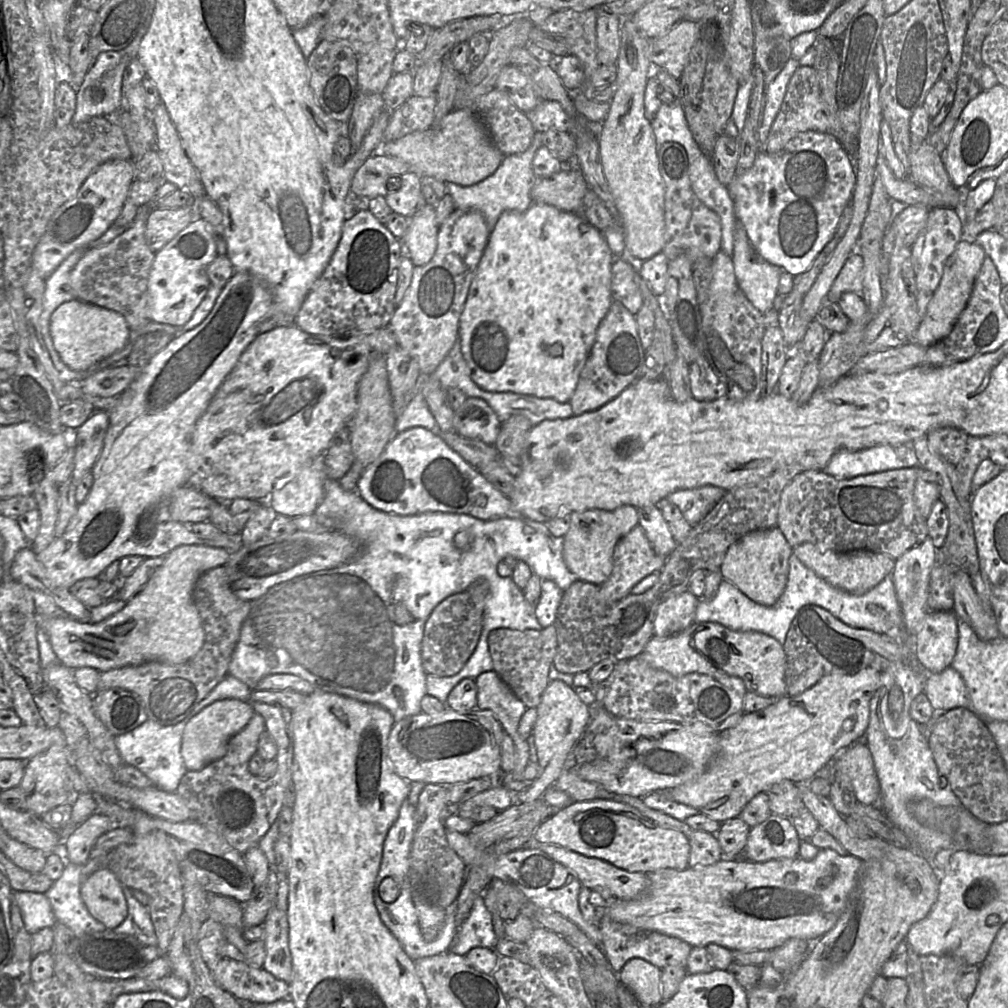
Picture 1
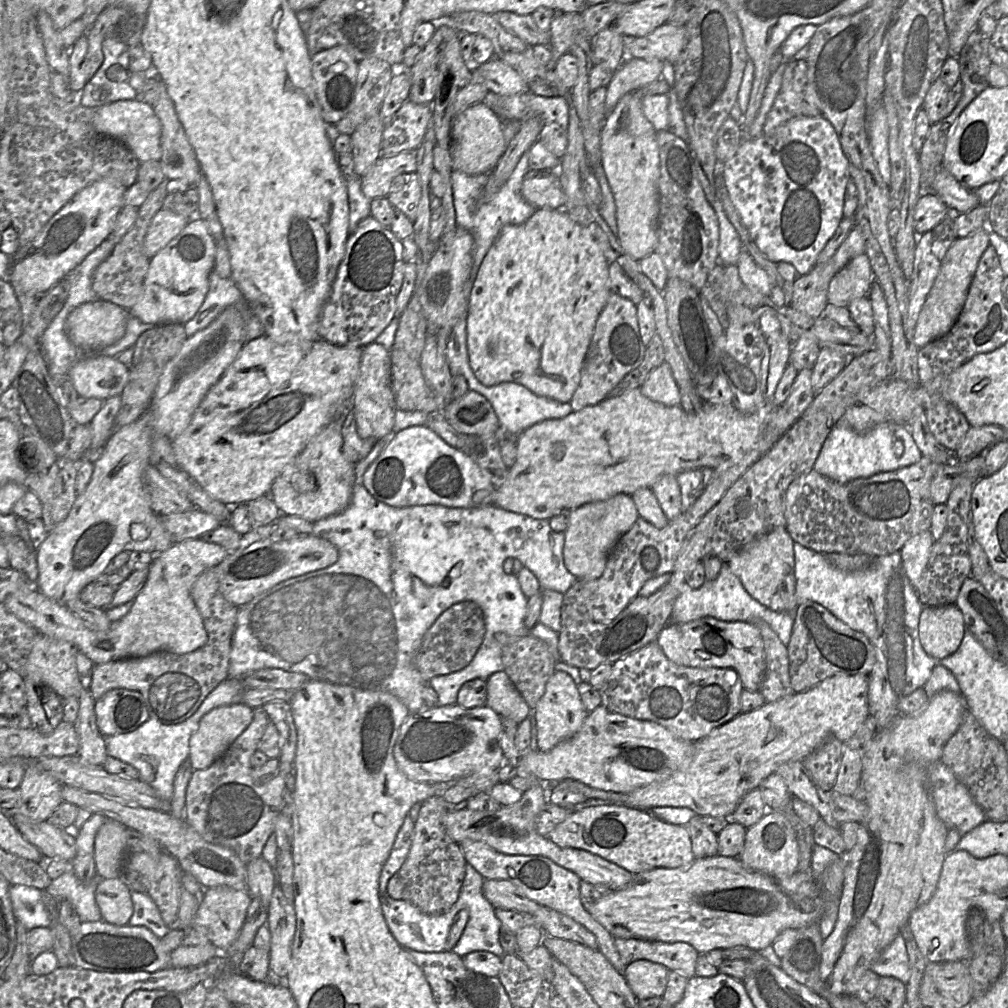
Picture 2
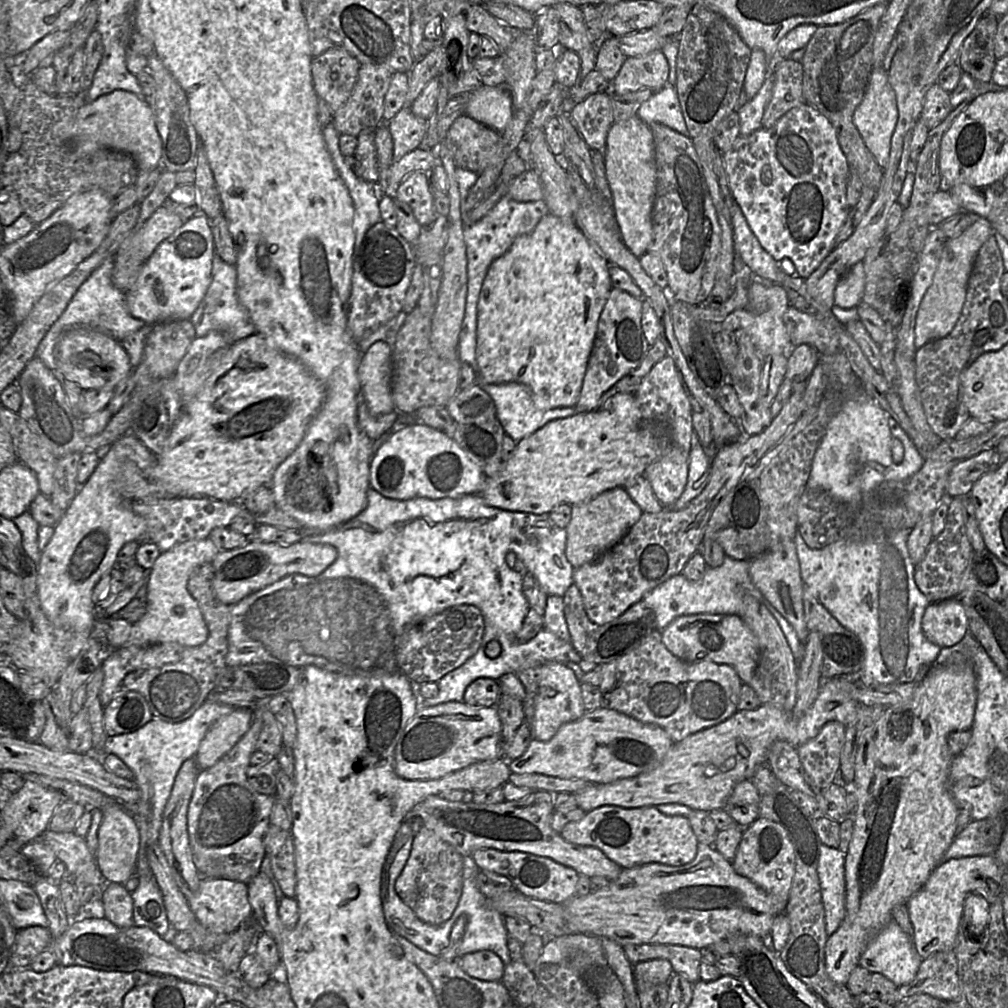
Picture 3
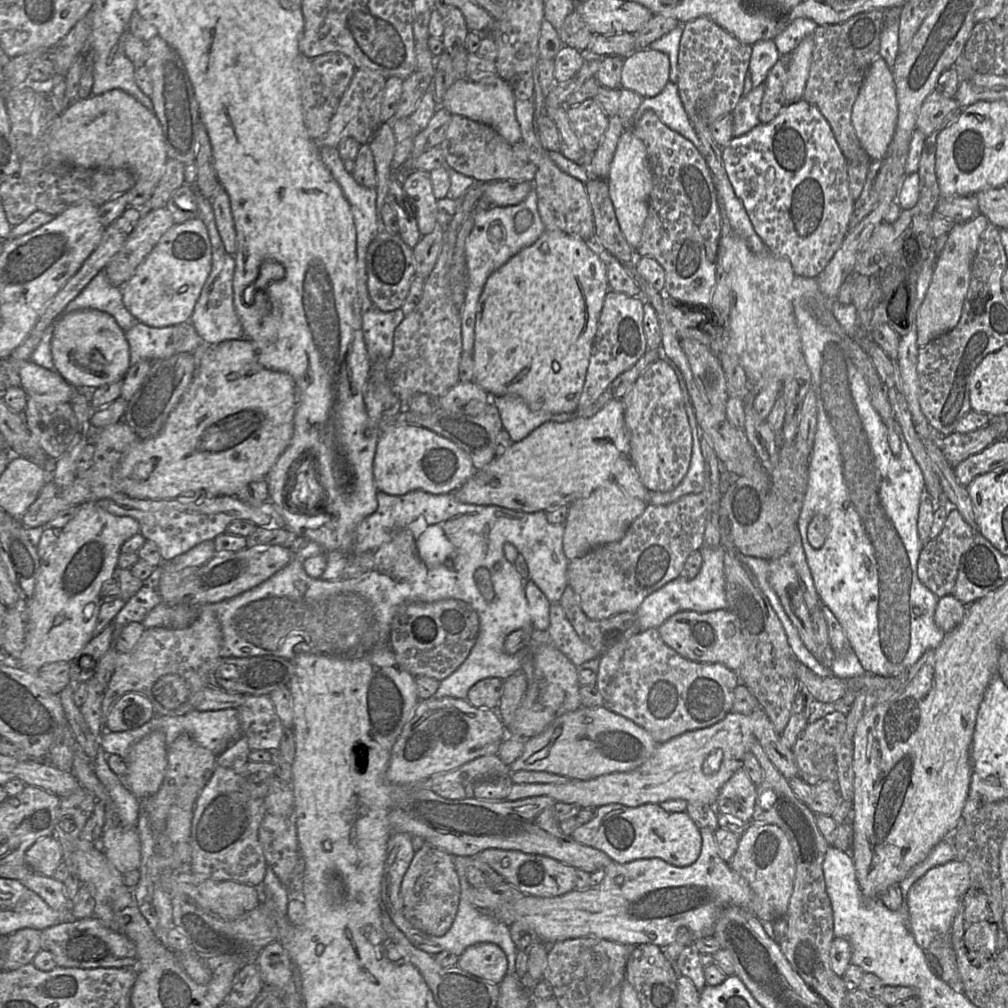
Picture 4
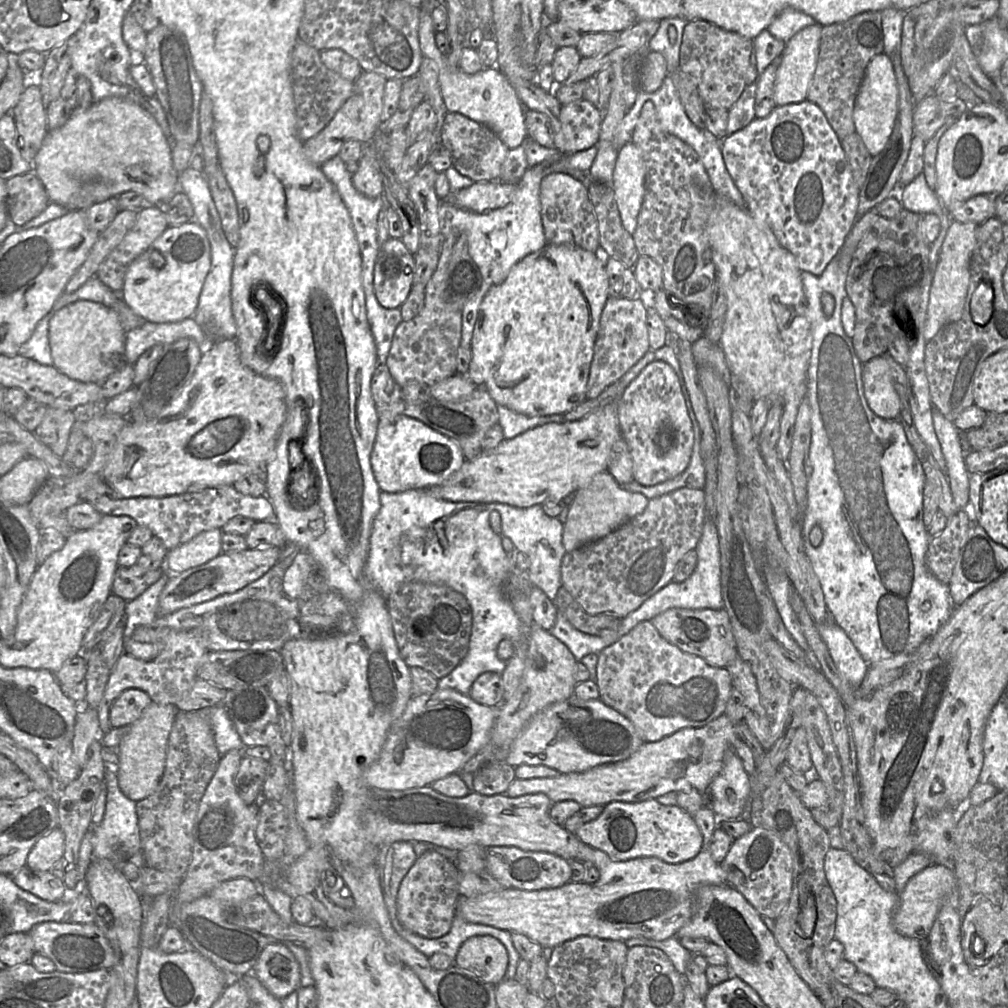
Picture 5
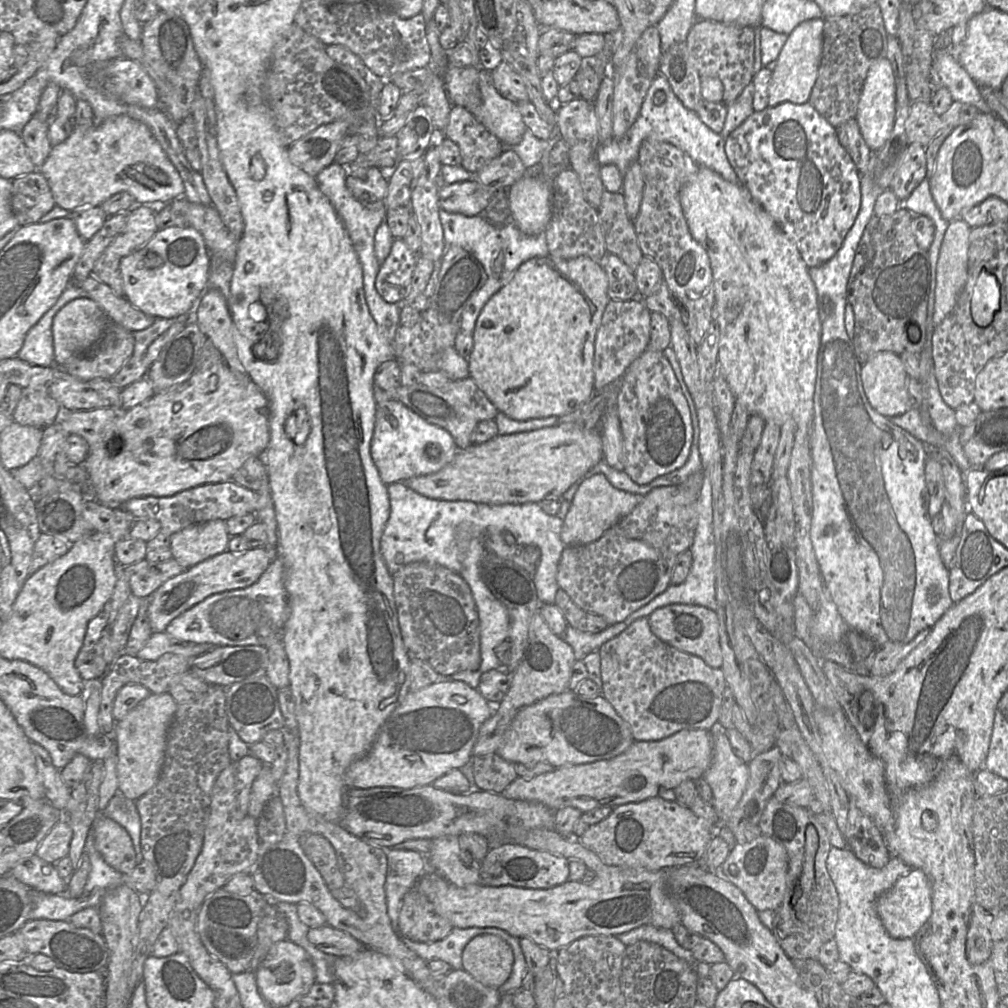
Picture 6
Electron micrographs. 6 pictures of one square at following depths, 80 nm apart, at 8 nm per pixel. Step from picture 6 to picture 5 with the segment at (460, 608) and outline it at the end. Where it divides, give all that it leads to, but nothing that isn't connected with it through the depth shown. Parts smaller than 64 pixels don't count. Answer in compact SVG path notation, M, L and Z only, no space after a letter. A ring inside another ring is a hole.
M413 581L389 595L387 607L400 656L408 667L420 667L439 680L468 654L473 613L461 593L446 585Z

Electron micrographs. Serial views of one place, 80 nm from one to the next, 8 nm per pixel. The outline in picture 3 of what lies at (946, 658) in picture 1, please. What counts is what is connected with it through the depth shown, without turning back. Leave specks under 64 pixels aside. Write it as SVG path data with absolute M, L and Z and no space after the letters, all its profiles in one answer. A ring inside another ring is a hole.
M956 597L930 603L924 611L921 628L927 640L941 648L956 645L968 629L963 605Z

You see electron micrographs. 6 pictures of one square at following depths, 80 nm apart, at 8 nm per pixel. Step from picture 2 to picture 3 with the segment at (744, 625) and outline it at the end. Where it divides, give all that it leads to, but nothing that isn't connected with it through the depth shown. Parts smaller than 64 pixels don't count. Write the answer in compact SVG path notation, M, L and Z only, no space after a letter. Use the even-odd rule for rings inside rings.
M698 614L680 616L661 631L662 642L685 662L713 662L735 669L743 684L750 682L759 658L758 639L737 615Z

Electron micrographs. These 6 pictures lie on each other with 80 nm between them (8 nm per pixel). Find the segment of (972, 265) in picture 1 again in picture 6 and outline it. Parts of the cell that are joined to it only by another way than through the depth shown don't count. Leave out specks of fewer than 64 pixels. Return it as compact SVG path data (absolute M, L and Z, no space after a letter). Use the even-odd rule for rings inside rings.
M957 218L950 221L944 234L936 265L934 329L953 310L966 282L970 231L971 227Z

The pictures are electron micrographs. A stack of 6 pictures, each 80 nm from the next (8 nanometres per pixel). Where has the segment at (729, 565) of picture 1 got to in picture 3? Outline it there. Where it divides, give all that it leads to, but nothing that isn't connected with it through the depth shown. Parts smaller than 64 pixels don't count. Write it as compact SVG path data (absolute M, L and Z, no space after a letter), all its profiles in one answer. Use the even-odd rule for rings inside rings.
M794 540L782 541L749 562L749 575L753 585L792 625L798 638L805 642L809 636L809 630L804 618L803 581Z

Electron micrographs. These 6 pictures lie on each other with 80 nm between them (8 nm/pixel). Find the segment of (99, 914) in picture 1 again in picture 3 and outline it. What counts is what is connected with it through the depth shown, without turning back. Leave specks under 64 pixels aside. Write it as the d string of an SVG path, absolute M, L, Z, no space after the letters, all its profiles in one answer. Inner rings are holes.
M109 882L100 901L106 919L118 927L135 926L133 921L133 900L131 893L123 884Z

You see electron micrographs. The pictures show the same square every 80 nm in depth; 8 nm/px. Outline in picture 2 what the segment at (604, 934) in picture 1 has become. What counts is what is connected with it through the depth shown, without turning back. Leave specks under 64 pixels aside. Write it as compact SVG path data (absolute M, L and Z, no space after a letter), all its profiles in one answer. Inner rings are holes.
M615 938L615 946L625 966L636 960L648 960L690 979L695 976L699 953L683 942L664 943L637 938Z

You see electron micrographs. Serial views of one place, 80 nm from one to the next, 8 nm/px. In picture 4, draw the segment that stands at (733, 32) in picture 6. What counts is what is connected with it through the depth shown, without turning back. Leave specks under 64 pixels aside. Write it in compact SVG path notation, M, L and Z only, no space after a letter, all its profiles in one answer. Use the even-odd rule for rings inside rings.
M707 17L683 24L679 44L677 87L690 122L711 125L732 112L743 96L752 46L737 38Z

